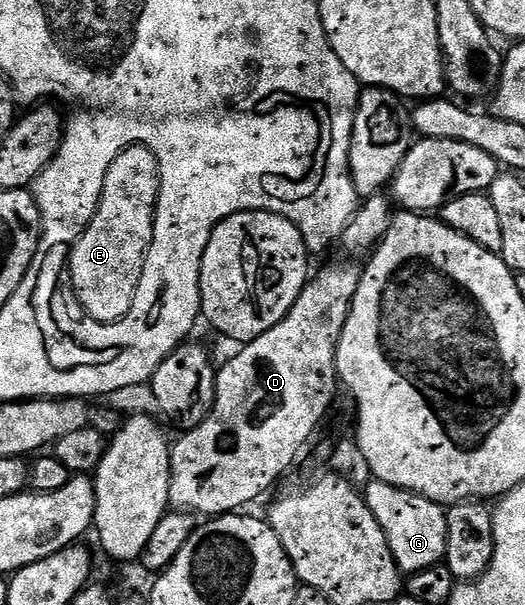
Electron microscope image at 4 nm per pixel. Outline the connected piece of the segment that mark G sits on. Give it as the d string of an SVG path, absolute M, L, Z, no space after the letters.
M370 479L368 483L363 488L365 501L375 516L375 522L379 522L387 538L387 546L391 546L391 554L402 573L412 574L442 563L447 550L446 509L434 500L396 488L382 480Z

